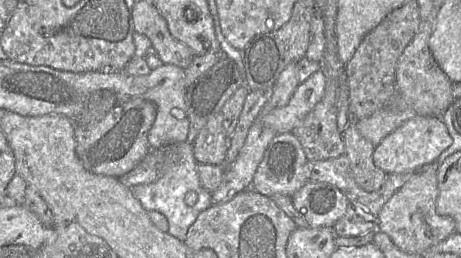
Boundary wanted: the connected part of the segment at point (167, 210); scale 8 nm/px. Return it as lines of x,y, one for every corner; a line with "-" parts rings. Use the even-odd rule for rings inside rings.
185,141
161,149
151,149
150,153
156,153
161,174
152,183
131,187
132,194
141,203
145,211
162,213
168,221
167,233
180,241
184,241
189,227
195,222
198,215
213,205
211,193
203,188
198,178
196,171
198,162
193,155
193,146
-
190,191
197,194
196,203
191,206
185,203
185,195

